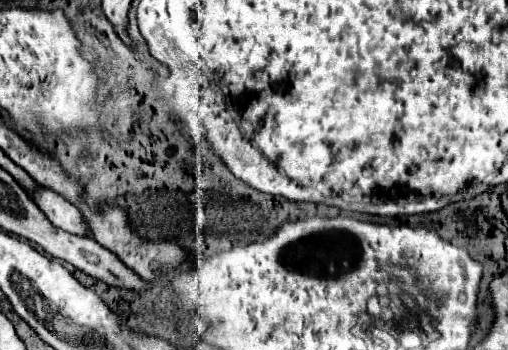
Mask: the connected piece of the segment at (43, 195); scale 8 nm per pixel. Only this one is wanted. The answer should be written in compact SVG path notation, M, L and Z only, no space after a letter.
M41 186L37 190L37 194L33 194L31 198L43 210L47 220L51 224L55 224L57 228L63 228L65 232L71 232L71 234L77 234L77 236L85 236L89 232L83 218L81 218L79 208L73 206L71 202L67 202L61 194Z

